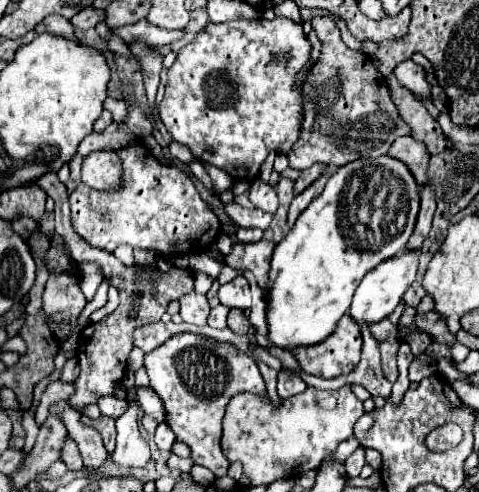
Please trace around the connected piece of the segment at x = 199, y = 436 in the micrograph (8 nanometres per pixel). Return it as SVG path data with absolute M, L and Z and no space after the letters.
M185 332L145 354L145 368L151 388L165 404L165 422L175 432L177 440L191 448L193 462L209 468L215 476L225 476L229 460L221 452L221 420L227 402L237 392L265 392L265 382L257 364L229 342Z

